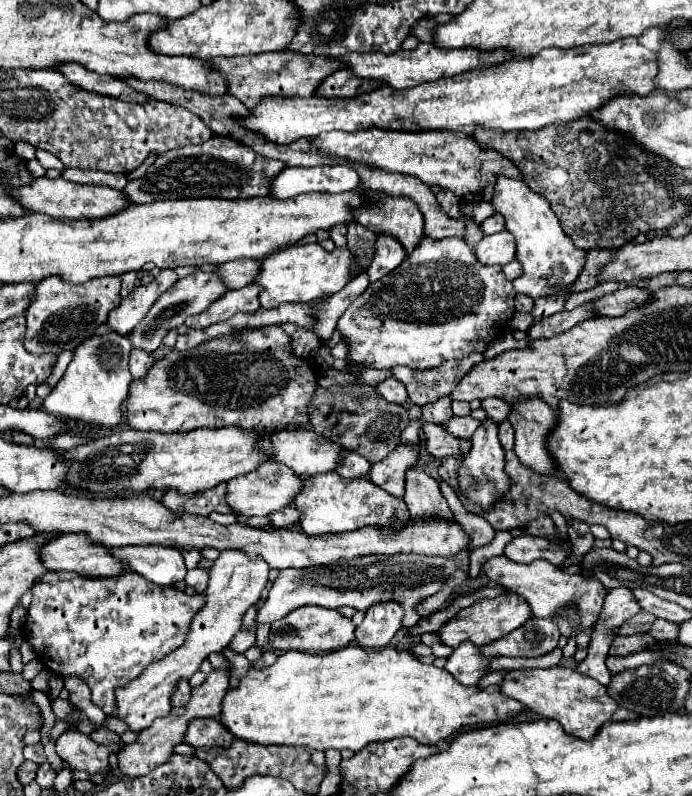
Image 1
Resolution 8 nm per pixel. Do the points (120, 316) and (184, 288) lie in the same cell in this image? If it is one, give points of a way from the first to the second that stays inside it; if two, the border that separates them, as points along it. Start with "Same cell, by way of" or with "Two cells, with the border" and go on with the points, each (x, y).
Two cells, with the border (128, 336), (143, 320), (151, 305), (156, 301), (156, 298), (159, 298), (161, 293), (167, 292), (178, 279)

